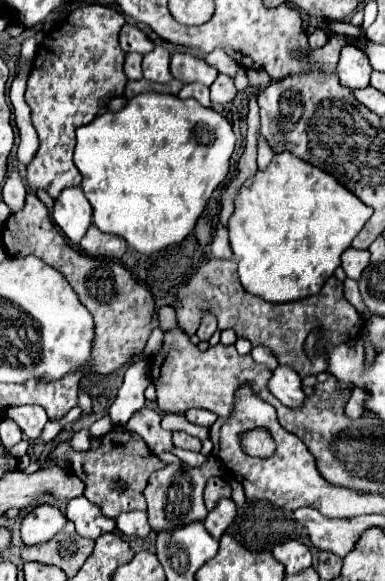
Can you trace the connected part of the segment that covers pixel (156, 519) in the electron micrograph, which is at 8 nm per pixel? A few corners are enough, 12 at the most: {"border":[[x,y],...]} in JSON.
{"border":[[222,462],[166,464],[146,486],[152,530],[200,522]]}

